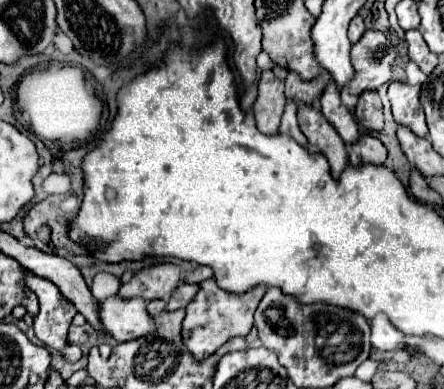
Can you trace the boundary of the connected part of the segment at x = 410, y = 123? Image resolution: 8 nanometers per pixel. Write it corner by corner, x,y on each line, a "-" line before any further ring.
390,82
388,86
388,100
392,104
394,120
402,126
408,126
416,136
424,138
428,134
428,126
418,96
420,86
408,86
400,82

